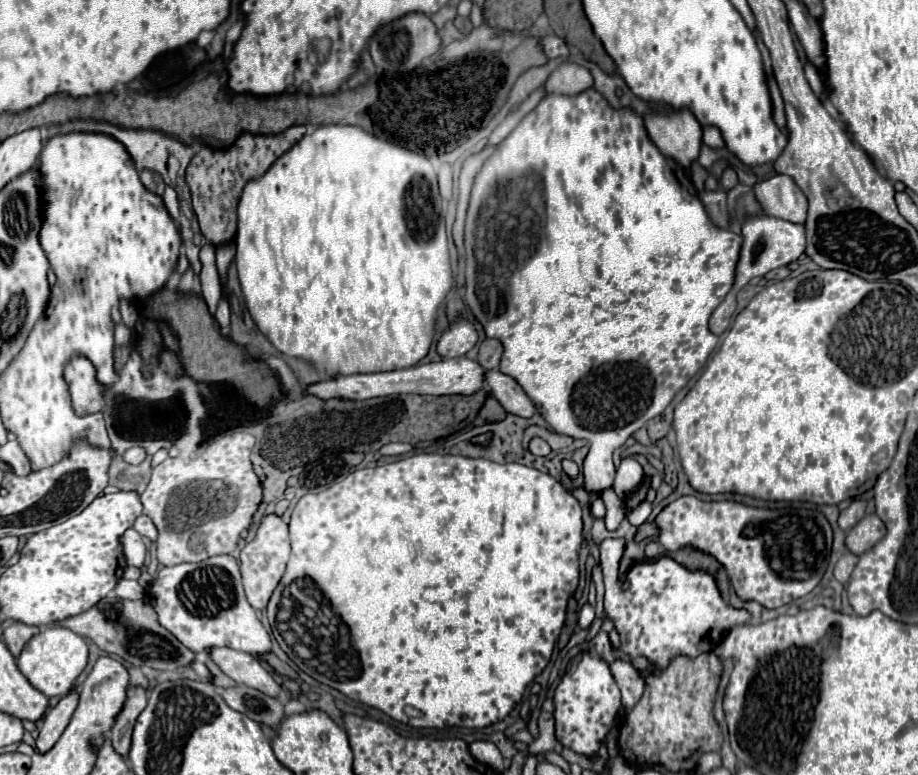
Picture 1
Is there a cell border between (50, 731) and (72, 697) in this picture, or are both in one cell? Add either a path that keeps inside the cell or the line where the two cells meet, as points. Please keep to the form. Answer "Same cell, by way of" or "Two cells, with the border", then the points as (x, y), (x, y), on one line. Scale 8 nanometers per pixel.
Same cell, by way of (63, 717)

